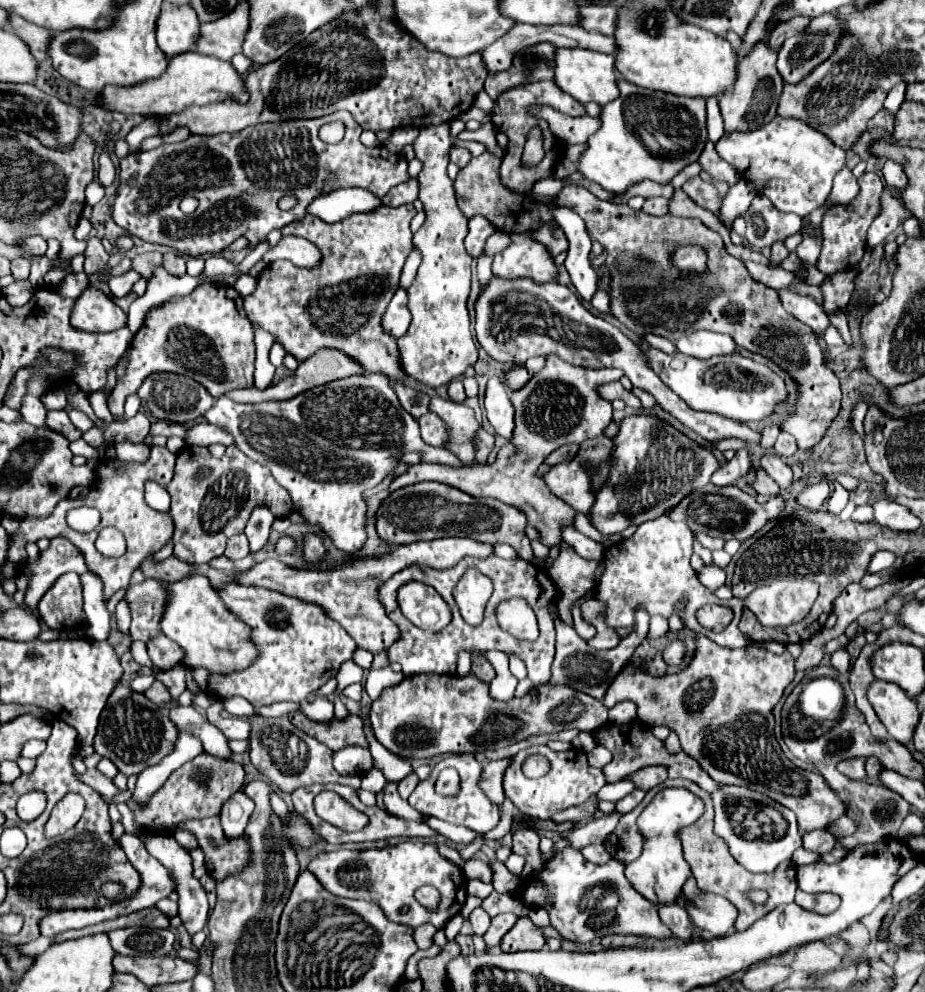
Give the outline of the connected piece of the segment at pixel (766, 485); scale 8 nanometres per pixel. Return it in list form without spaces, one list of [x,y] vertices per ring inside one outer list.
[[[757,468],[756,470],[753,488],[755,488],[757,494],[766,496],[776,496],[780,493],[779,486],[762,468]]]

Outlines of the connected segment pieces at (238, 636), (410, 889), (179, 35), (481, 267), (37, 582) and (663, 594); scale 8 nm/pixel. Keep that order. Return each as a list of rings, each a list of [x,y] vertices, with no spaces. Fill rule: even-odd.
[[[191,574],[191,578],[185,578],[183,582],[169,584],[169,590],[171,598],[163,614],[161,630],[167,638],[179,642],[179,646],[187,650],[187,666],[201,666],[215,674],[229,674],[233,670],[245,670],[257,660],[259,650],[251,642],[251,626],[225,606],[207,576]]]
[[[401,842],[397,846],[389,846],[389,848],[371,848],[371,850],[347,850],[347,848],[339,848],[333,852],[321,852],[317,854],[311,862],[309,862],[309,870],[319,878],[319,882],[335,896],[343,896],[343,898],[361,898],[361,900],[371,900],[371,902],[379,902],[379,906],[383,906],[385,914],[393,920],[393,922],[407,922],[409,926],[419,926],[419,924],[433,924],[435,928],[443,928],[445,922],[455,916],[461,910],[461,904],[465,904],[467,898],[467,880],[465,874],[461,872],[459,866],[455,866],[453,862],[445,860],[437,848],[431,842]],[[437,882],[437,890],[439,890],[439,906],[435,910],[427,910],[425,906],[421,906],[415,898],[415,890],[419,886],[425,884],[435,884]],[[409,904],[409,912],[403,914],[401,908]]]
[[[163,2],[157,26],[157,44],[171,58],[189,52],[199,40],[199,18],[191,6]]]
[[[481,256],[477,260],[477,276],[480,282],[480,288],[483,289],[493,276],[492,273],[493,258],[489,256]]]
[[[63,536],[53,538],[51,546],[41,552],[39,560],[33,562],[33,566],[29,566],[29,562],[23,562],[19,568],[21,568],[21,574],[25,574],[25,572],[31,574],[31,580],[29,580],[29,586],[25,592],[25,604],[31,610],[35,610],[39,598],[55,584],[55,580],[61,574],[89,572],[83,554],[79,550],[75,550],[75,546]]]
[[[661,516],[661,518],[651,520],[651,522],[643,522],[641,526],[637,526],[637,530],[631,538],[607,548],[605,556],[603,556],[605,570],[599,578],[597,592],[595,592],[595,598],[599,602],[605,602],[607,626],[611,626],[615,630],[617,628],[633,628],[637,608],[643,608],[649,616],[659,614],[665,620],[669,620],[675,614],[675,606],[677,606],[677,616],[681,618],[685,628],[693,630],[695,634],[707,636],[709,640],[717,642],[719,646],[743,648],[747,644],[747,638],[741,636],[741,632],[737,628],[743,602],[739,602],[737,598],[721,602],[709,588],[705,588],[699,582],[695,570],[691,570],[691,566],[689,566],[691,554],[693,554],[691,530],[687,528],[687,524],[673,522],[669,516]],[[681,600],[685,600],[685,604],[681,604]],[[709,602],[723,604],[723,606],[731,608],[735,614],[733,622],[719,634],[705,630],[695,620],[695,610],[703,604],[709,604]]]

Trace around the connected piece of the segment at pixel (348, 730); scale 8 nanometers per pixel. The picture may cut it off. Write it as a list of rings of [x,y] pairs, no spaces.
[[[351,714],[347,720],[333,718],[329,724],[319,724],[319,722],[305,718],[301,730],[335,752],[343,750],[347,746],[369,748],[369,742],[367,742],[365,730],[363,730],[363,722],[355,714]]]

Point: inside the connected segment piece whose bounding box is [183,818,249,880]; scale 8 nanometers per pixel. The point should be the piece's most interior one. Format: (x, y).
(227, 858)

